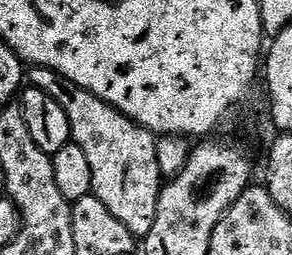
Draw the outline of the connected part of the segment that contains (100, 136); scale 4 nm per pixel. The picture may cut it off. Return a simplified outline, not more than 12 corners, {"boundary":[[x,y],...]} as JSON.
{"boundary":[[55,71],[32,88],[67,111],[92,196],[134,237],[155,227],[157,137]]}

